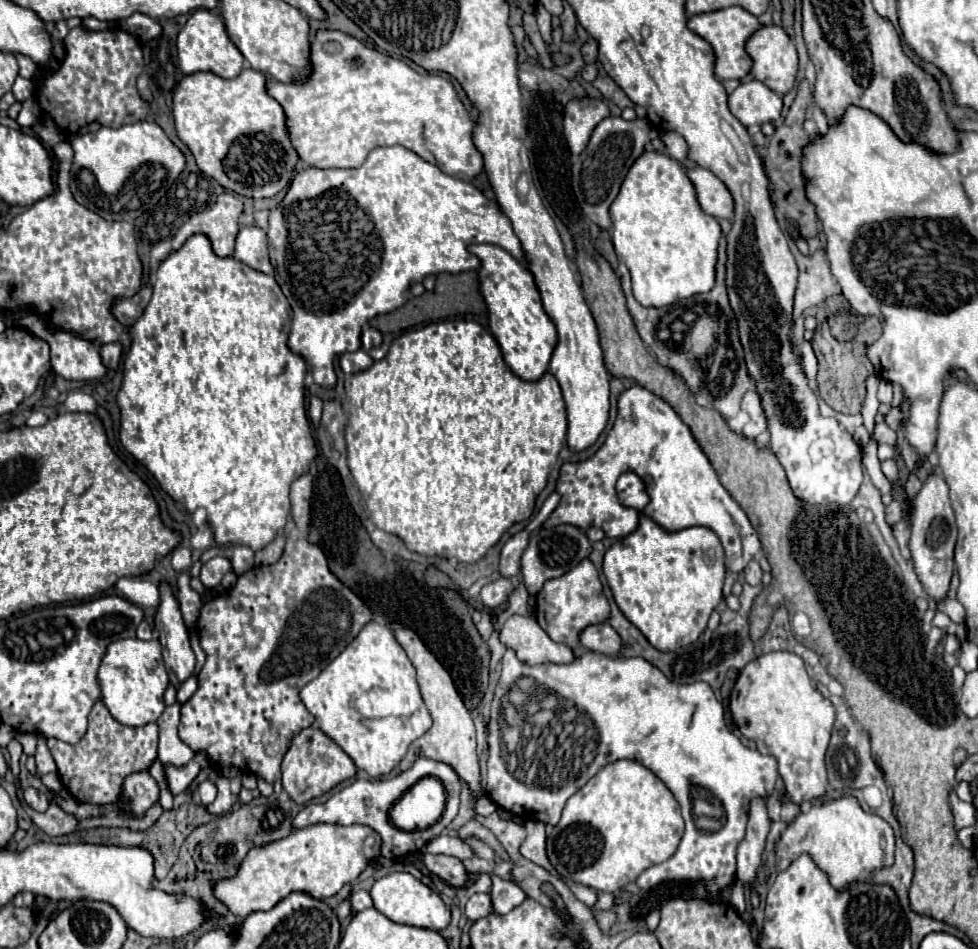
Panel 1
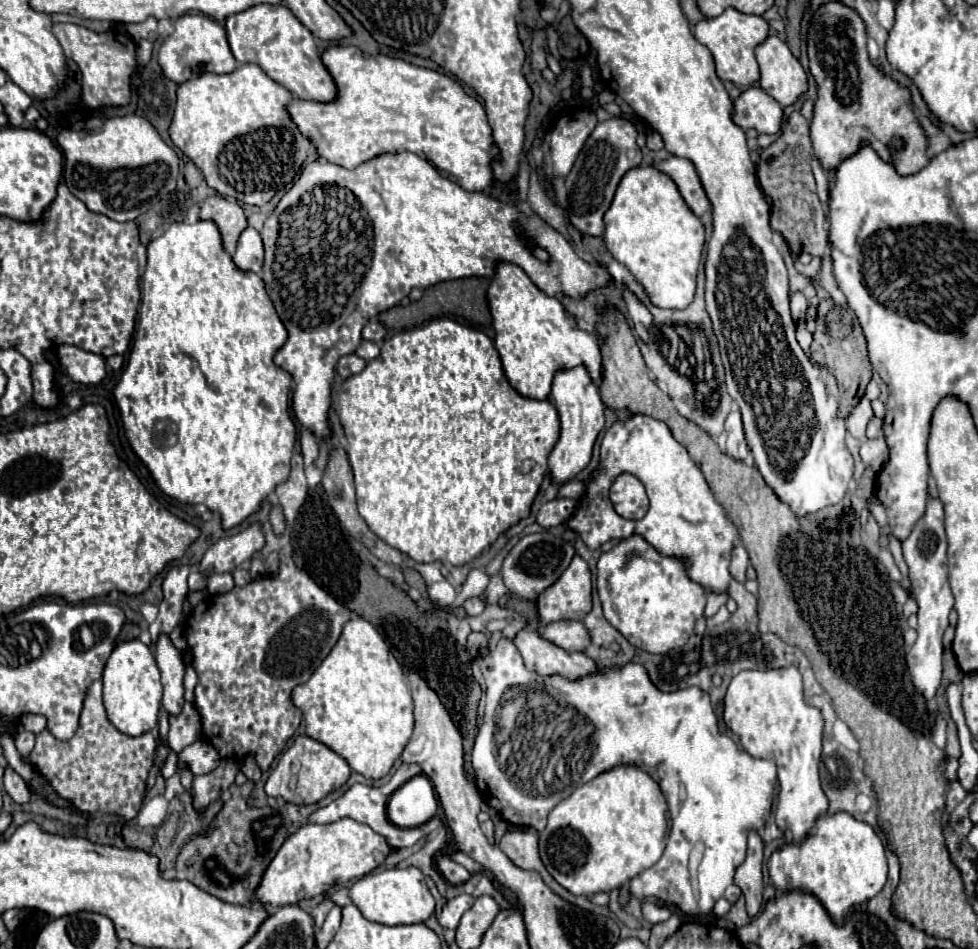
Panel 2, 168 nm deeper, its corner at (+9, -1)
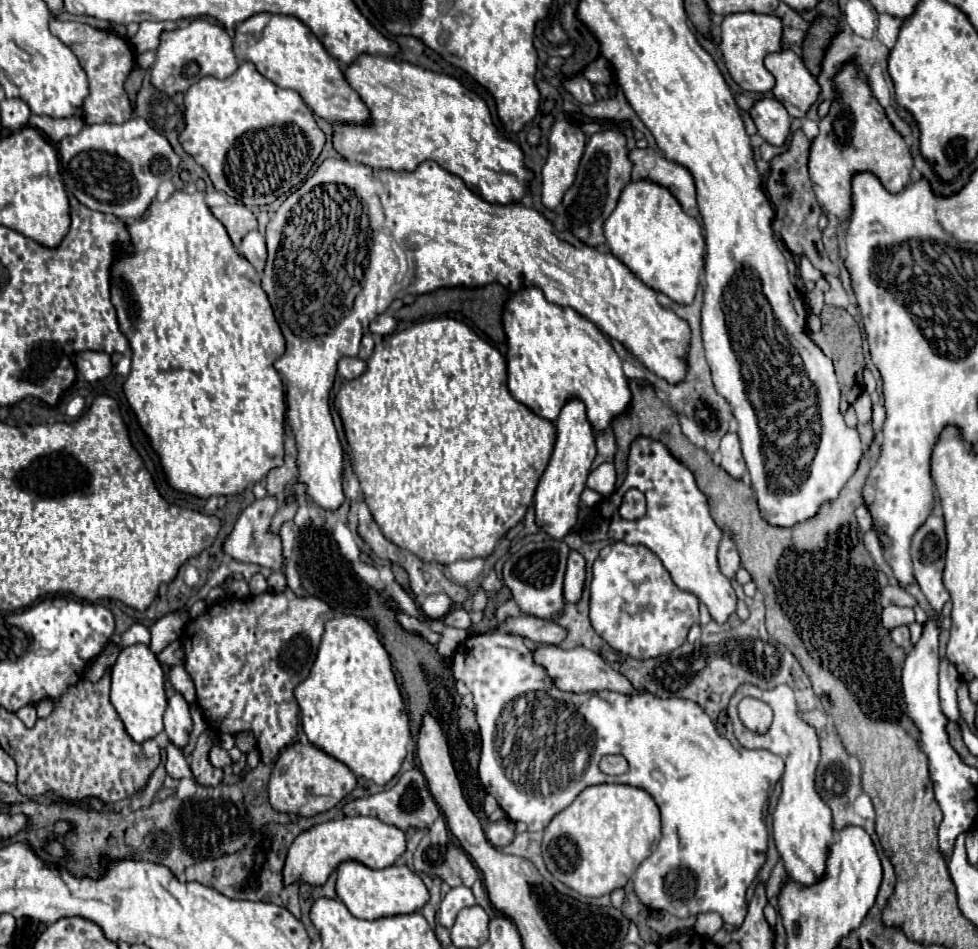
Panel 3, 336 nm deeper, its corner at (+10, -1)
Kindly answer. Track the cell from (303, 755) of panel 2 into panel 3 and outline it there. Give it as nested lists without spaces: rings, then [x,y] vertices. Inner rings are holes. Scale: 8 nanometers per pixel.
[[[298,741],[286,747],[276,759],[272,777],[268,781],[268,795],[276,811],[312,817],[316,813],[332,809],[354,787],[356,787],[356,777],[342,761],[338,761],[336,757],[328,755],[326,751],[318,749],[312,743]]]

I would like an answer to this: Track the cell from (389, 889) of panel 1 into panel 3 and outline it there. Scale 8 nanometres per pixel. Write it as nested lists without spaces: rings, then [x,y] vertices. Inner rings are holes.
[[[346,861],[338,867],[336,893],[354,917],[370,919],[370,921],[382,919],[382,917],[416,913],[430,899],[424,881],[414,871],[410,871],[406,865],[390,865],[390,867],[374,871],[360,863],[354,863],[354,861]]]

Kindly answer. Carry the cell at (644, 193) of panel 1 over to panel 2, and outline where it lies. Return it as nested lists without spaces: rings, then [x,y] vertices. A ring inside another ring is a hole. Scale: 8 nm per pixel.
[[[651,165],[631,169],[605,213],[605,245],[645,287],[653,305],[685,309],[695,295],[695,279],[705,245],[703,223],[683,201],[671,177]]]

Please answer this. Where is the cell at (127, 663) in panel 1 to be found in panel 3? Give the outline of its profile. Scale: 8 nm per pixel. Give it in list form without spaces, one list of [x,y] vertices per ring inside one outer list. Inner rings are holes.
[[[130,645],[124,647],[112,665],[112,687],[110,687],[110,701],[124,723],[126,733],[136,741],[148,741],[156,737],[164,725],[162,715],[166,709],[166,693],[164,693],[164,673],[156,655],[150,651],[148,645]]]

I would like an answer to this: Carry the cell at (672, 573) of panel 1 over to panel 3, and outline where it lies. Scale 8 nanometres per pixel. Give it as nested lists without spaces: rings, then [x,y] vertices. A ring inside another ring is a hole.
[[[624,541],[610,543],[604,547],[594,561],[594,581],[590,585],[590,619],[596,633],[612,645],[612,649],[626,653],[636,659],[650,659],[678,649],[686,637],[688,629],[698,623],[698,597],[694,593],[682,591],[674,585],[670,573],[664,569],[662,561],[644,545],[628,545]]]

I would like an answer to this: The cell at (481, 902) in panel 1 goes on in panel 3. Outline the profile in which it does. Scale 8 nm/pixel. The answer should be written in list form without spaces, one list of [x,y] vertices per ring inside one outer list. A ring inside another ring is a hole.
[[[454,887],[450,889],[450,893],[442,899],[440,909],[438,909],[438,921],[444,927],[452,927],[456,915],[464,909],[464,907],[472,907],[474,905],[474,895],[468,887]]]

